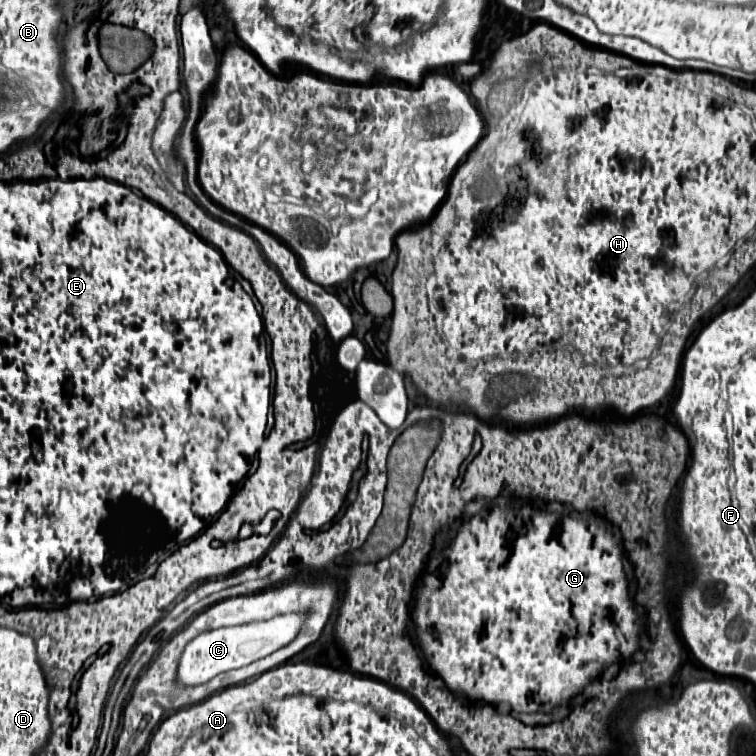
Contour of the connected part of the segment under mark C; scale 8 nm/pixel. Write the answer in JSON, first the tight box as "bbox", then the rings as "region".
{"bbox":[177,612,309,688],"region":[[[289,612],[289,614],[279,614],[273,616],[271,620],[257,620],[241,626],[229,626],[229,628],[217,628],[217,630],[205,630],[199,636],[195,636],[187,646],[183,648],[179,656],[179,666],[177,666],[177,688],[189,688],[189,686],[199,686],[215,678],[219,672],[229,672],[233,668],[241,668],[249,662],[255,662],[259,658],[269,656],[271,652],[287,646],[297,638],[301,632],[309,612]]]}

